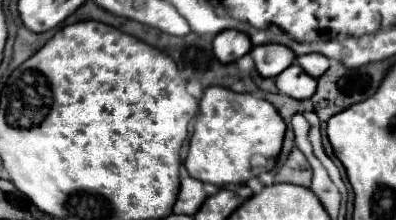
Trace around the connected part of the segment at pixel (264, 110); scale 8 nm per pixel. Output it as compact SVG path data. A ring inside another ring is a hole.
M215 85L215 87L207 87L203 99L199 101L199 115L197 115L197 119L195 119L195 129L193 129L193 137L191 137L191 145L189 145L189 155L187 155L187 159L185 159L185 169L189 171L191 177L197 177L199 181L211 183L211 185L217 185L217 187L223 187L223 185L229 185L229 183L247 183L251 177L266 170L266 158L264 166L264 157L267 157L267 159L275 159L275 157L279 155L281 143L283 143L283 135L285 135L285 123L281 121L277 109L275 109L269 101L257 99L257 97L253 97L251 93L233 93L233 91L229 91L229 89L225 89L225 87L217 87L217 85ZM260 158L263 158L263 165L256 164Z

